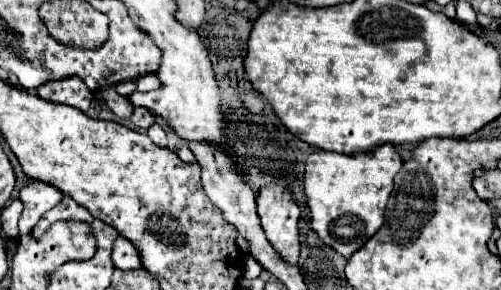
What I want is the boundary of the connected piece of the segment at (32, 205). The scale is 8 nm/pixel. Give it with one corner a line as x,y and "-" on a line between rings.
30,181
26,187
22,187
18,199
24,203
24,211
20,217
20,235
28,235
38,223
40,215
62,201
62,191
42,181

